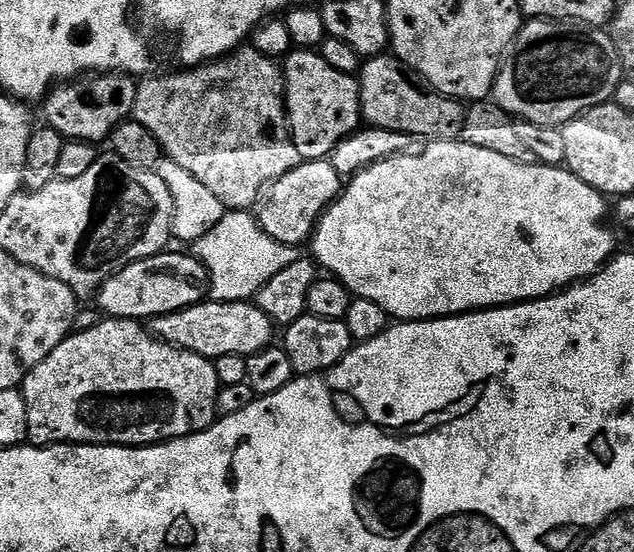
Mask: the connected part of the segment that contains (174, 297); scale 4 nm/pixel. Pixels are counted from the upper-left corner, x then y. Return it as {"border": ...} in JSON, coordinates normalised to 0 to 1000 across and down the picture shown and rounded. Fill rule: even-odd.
{"border":[[[252,458],[218,469],[169,500],[153,529],[155,562],[177,578],[237,582],[248,571],[290,563],[306,549],[322,547],[330,527],[326,486],[306,460],[270,460]]]}

